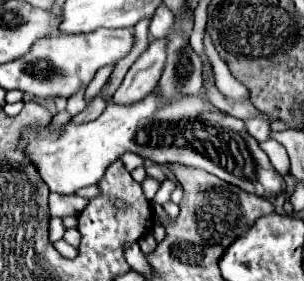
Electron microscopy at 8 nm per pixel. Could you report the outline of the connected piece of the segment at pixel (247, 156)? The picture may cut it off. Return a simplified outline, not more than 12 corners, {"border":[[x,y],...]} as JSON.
{"border":[[201,98],[109,104],[31,126],[49,190],[97,184],[127,150],[259,196],[281,194],[245,124]]}

